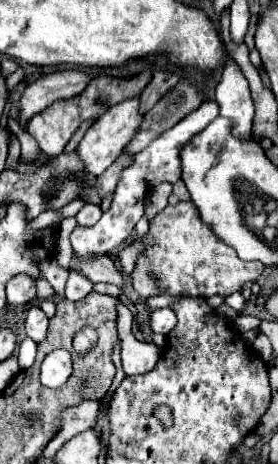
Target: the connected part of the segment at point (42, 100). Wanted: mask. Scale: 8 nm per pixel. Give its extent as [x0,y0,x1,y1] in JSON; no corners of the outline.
[21,69,93,121]

